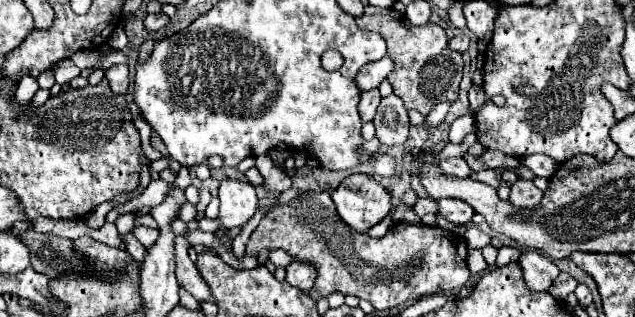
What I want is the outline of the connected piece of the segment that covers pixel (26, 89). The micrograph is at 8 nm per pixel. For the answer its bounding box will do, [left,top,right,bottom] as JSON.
[16,76,38,110]

